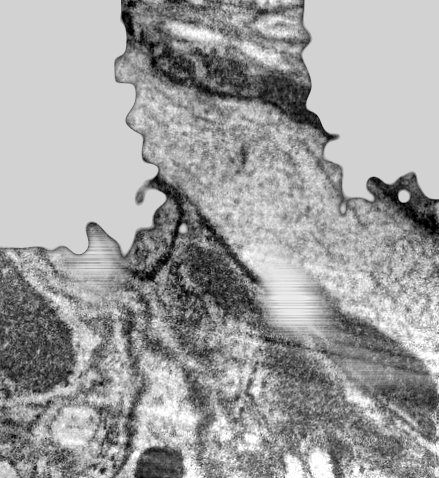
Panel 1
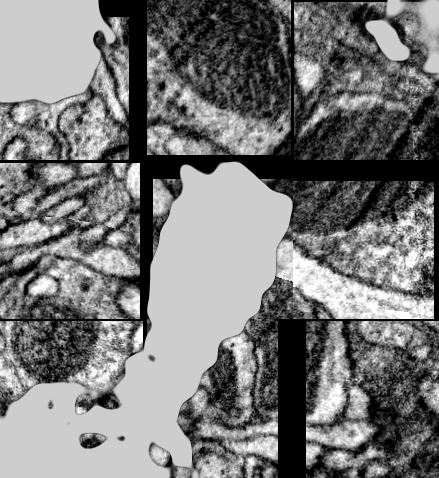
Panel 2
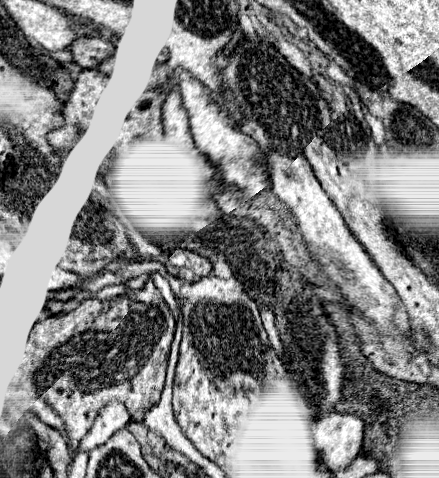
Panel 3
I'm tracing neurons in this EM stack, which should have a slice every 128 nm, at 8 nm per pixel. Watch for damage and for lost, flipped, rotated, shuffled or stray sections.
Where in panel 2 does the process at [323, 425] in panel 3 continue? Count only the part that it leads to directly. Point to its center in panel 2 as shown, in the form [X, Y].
[361, 408]

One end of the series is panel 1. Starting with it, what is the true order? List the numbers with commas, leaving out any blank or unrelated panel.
1, 3, 2

